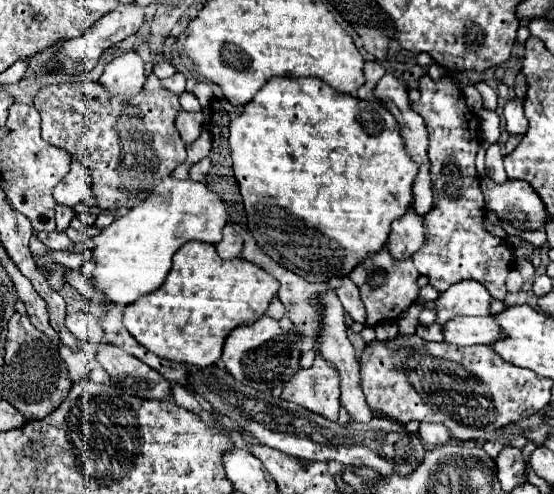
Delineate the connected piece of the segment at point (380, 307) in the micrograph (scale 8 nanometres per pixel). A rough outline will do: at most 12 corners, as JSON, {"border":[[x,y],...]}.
{"border":[[387,248],[349,274],[365,326],[397,320],[417,300],[419,272]]}

